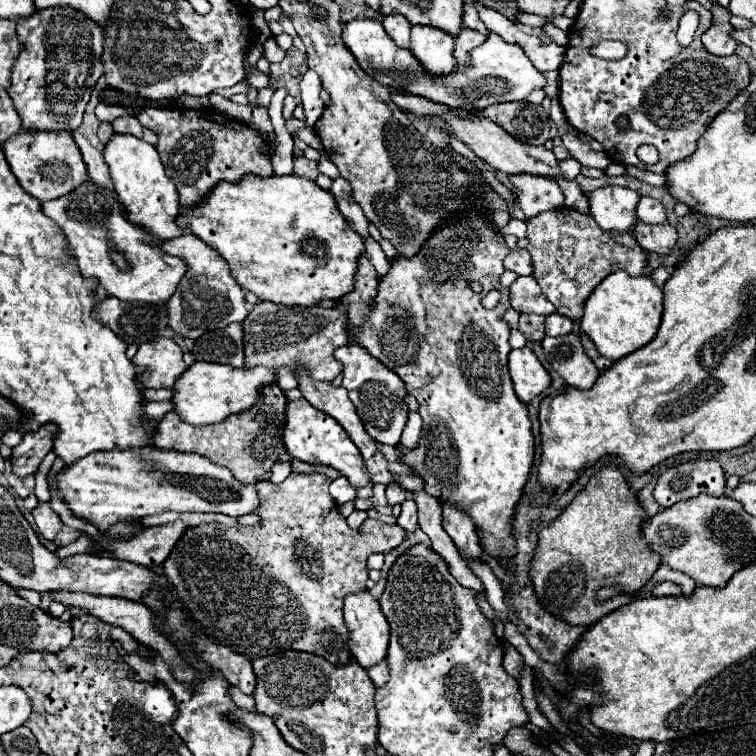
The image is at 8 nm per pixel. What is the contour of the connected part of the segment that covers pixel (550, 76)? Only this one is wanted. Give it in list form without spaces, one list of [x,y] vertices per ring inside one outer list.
[[[545,72],[545,78],[547,78],[547,86],[545,86],[545,94],[555,100],[559,96],[559,76],[557,72]]]

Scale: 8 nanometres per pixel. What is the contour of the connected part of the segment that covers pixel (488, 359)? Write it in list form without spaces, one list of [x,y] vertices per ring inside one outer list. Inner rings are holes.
[[[453,214],[433,234],[429,234],[417,256],[395,256],[389,260],[389,272],[377,278],[377,296],[373,298],[365,322],[361,326],[347,324],[351,342],[363,346],[389,370],[399,374],[407,392],[419,402],[419,414],[425,422],[423,436],[411,454],[399,448],[403,462],[421,474],[427,494],[439,500],[457,502],[465,512],[469,512],[479,530],[483,548],[499,560],[509,560],[515,554],[511,514],[527,484],[535,454],[527,408],[515,396],[507,372],[511,329],[503,320],[503,314],[509,308],[509,290],[499,284],[499,278],[505,270],[503,258],[509,252],[505,236],[499,230],[493,230],[491,214]],[[471,280],[481,284],[483,290],[479,294],[469,288]],[[489,290],[499,290],[503,294],[499,306],[493,310],[485,310],[481,306],[481,298]]]

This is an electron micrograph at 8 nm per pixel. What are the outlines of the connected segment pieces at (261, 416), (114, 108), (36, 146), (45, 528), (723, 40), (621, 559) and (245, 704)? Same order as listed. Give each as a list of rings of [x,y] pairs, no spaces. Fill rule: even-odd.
[[[275,378],[269,386],[265,386],[265,390],[261,390],[261,398],[257,398],[257,402],[249,410],[241,414],[233,414],[225,422],[195,428],[185,424],[175,412],[169,412],[157,424],[157,434],[153,434],[151,438],[157,448],[201,454],[209,458],[213,464],[229,468],[243,484],[253,484],[269,476],[265,462],[275,462],[279,450],[281,454],[287,452],[283,442],[285,410],[287,410],[287,396]]]
[[[99,102],[97,108],[95,108],[95,114],[97,114],[99,120],[109,120],[109,122],[113,122],[115,118],[121,118],[121,116],[125,116],[125,114],[131,114],[131,112],[129,112],[129,108],[125,108],[125,106]]]
[[[19,132],[3,144],[3,152],[11,166],[11,172],[15,174],[23,190],[39,198],[39,202],[61,198],[73,192],[77,186],[89,182],[81,150],[77,150],[77,144],[73,142],[73,136],[69,132]]]
[[[39,502],[39,504],[31,510],[31,514],[33,514],[39,532],[41,532],[47,540],[53,540],[53,538],[61,532],[63,522],[61,522],[59,514],[51,510],[49,502]]]
[[[713,4],[713,24],[711,28],[701,36],[701,40],[705,42],[705,48],[715,54],[715,56],[729,56],[735,52],[735,48],[739,46],[737,42],[733,42],[733,38],[729,38],[729,30],[733,30],[729,18],[729,10],[721,4]]]
[[[601,468],[561,516],[539,532],[529,578],[541,606],[571,626],[589,626],[637,598],[639,590],[659,568],[659,556],[649,552],[639,536],[643,518],[645,512],[619,468]],[[611,586],[619,586],[621,592],[607,602],[597,602],[597,592]]]
[[[237,687],[230,688],[230,694],[234,703],[246,710],[255,710],[255,702],[252,696],[242,693]]]

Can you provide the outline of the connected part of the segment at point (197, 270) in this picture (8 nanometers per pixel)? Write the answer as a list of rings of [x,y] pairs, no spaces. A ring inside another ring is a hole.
[[[145,230],[145,234],[151,236],[153,244],[157,244],[163,252],[167,252],[171,256],[177,256],[183,262],[187,262],[187,272],[181,278],[175,294],[167,302],[169,328],[175,334],[179,334],[181,338],[195,340],[209,330],[229,326],[231,322],[241,324],[247,318],[249,304],[245,300],[245,292],[231,278],[229,266],[221,256],[217,256],[217,250],[213,250],[205,242],[201,242],[201,238],[197,238],[195,234],[181,234],[177,238],[169,238],[169,240],[161,240],[147,230]]]

